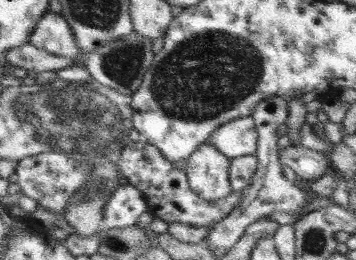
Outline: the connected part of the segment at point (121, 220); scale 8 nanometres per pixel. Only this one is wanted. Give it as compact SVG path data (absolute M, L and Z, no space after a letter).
M122 182L104 212L104 228L132 228L138 226L140 216L150 210L146 196L132 184Z

